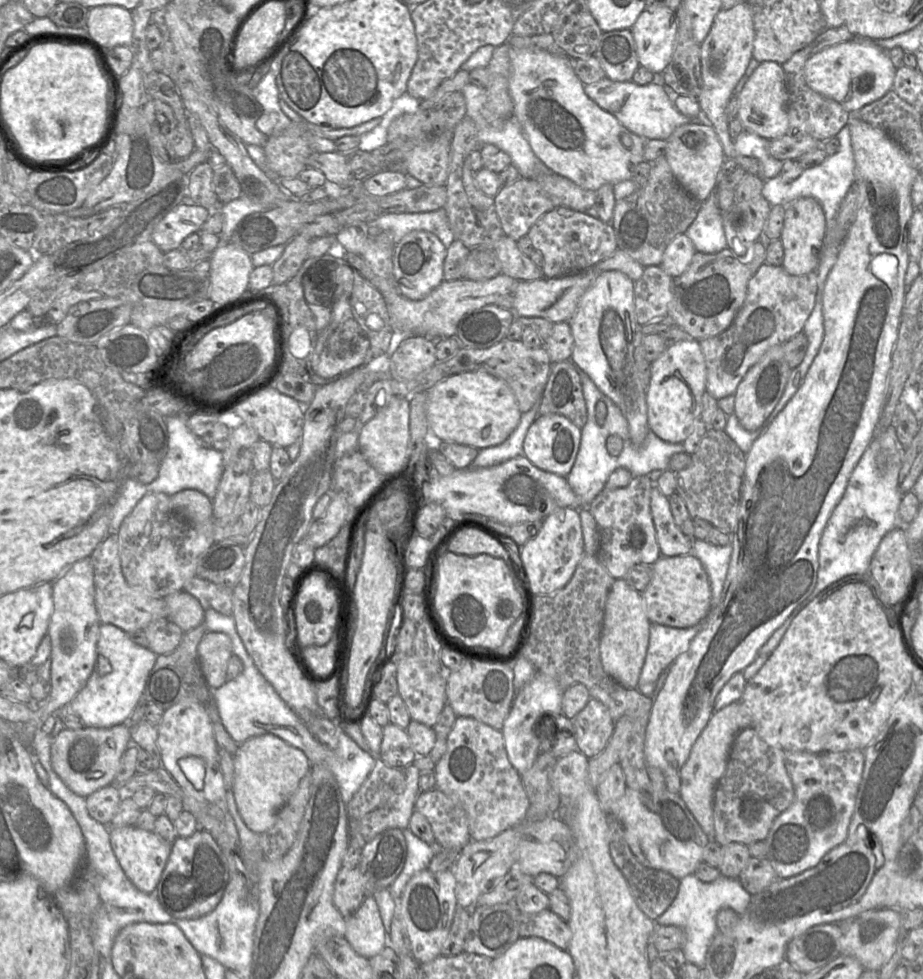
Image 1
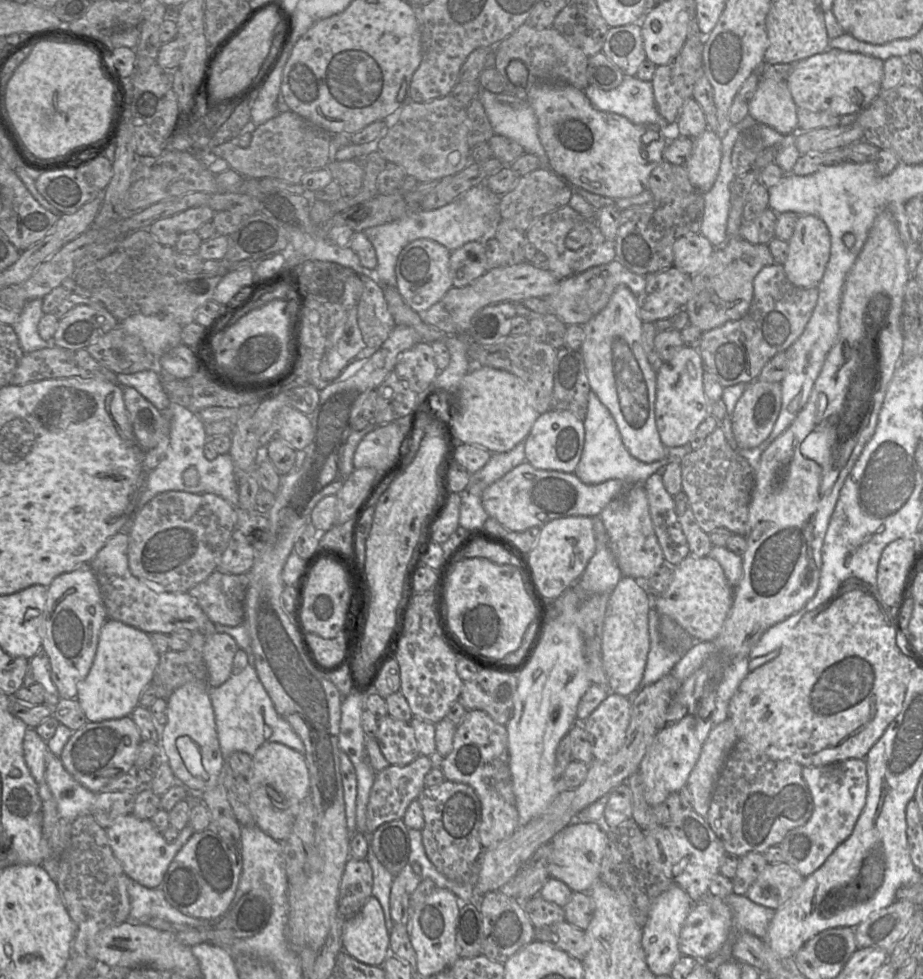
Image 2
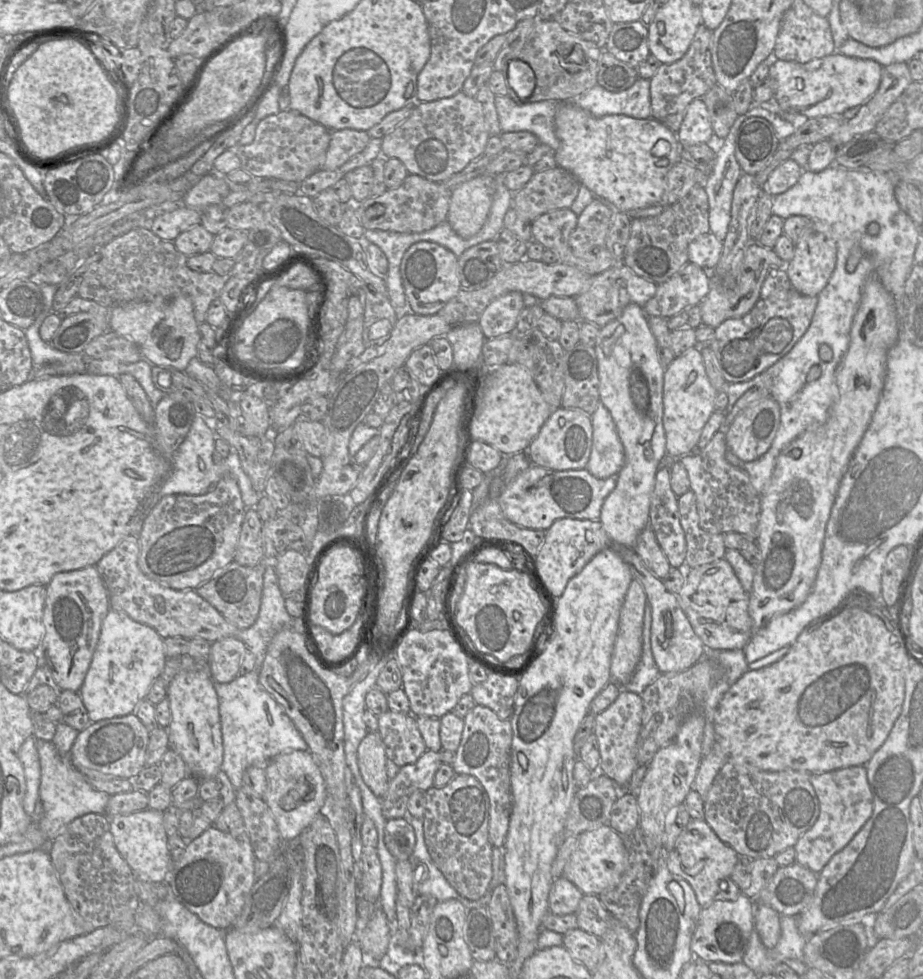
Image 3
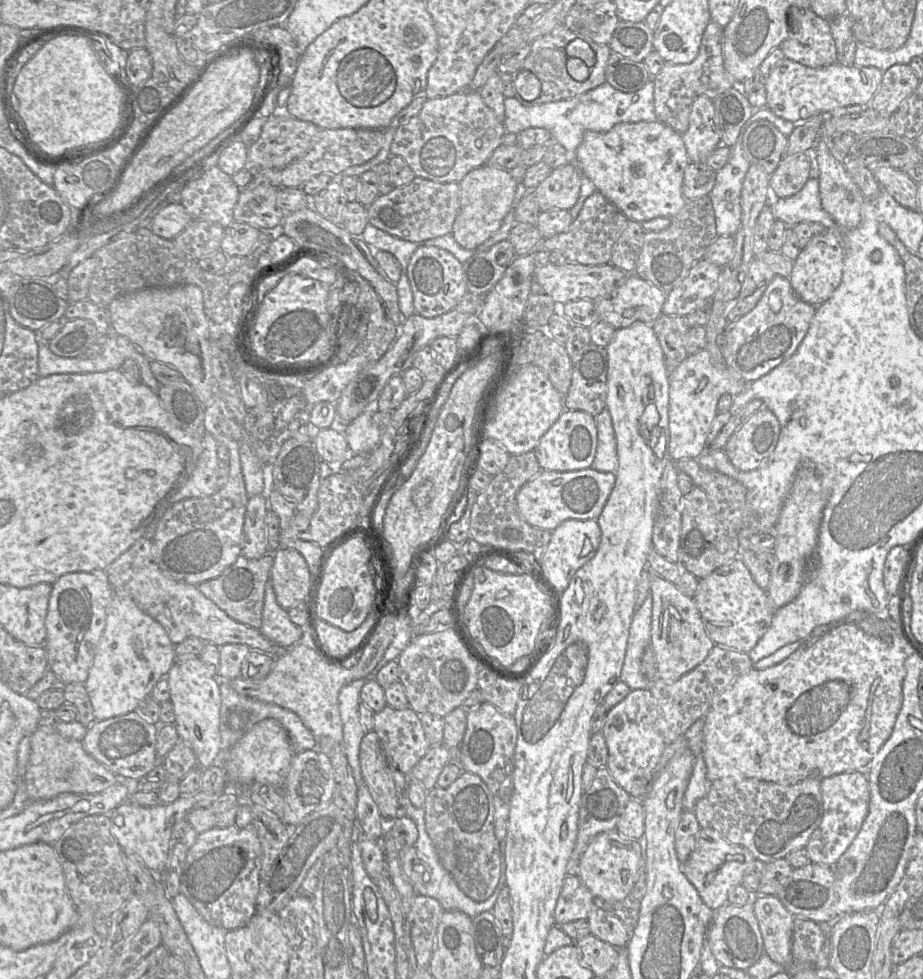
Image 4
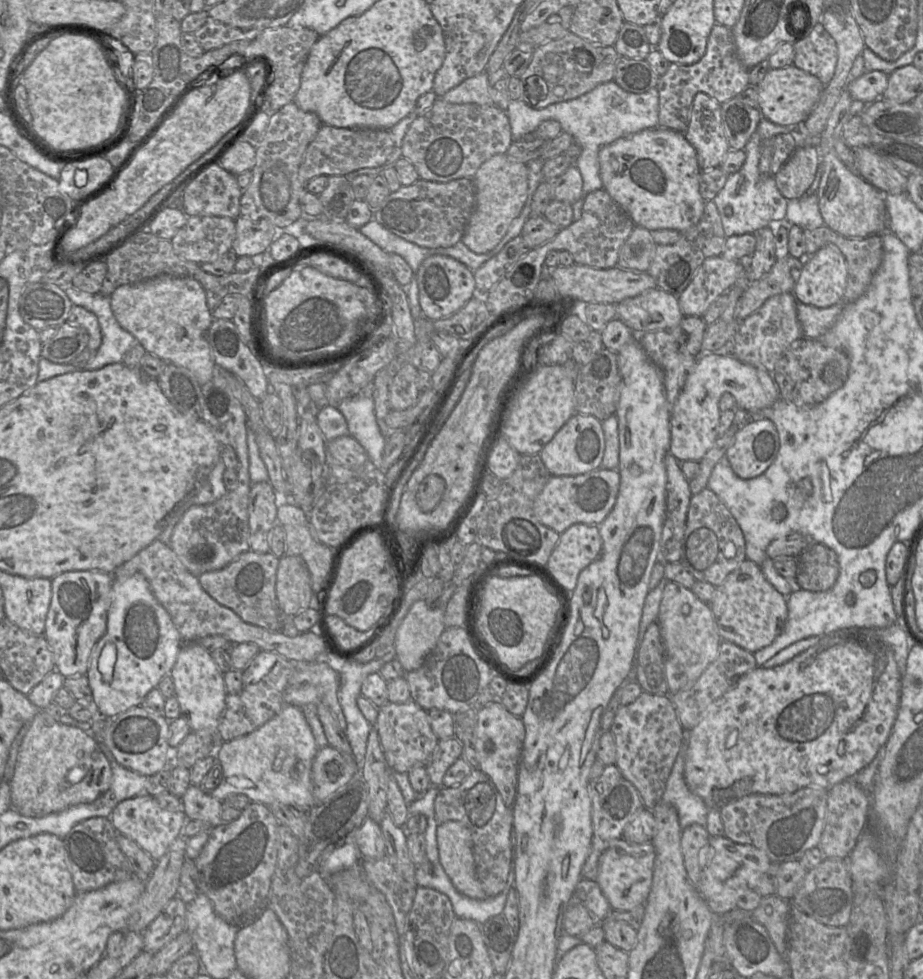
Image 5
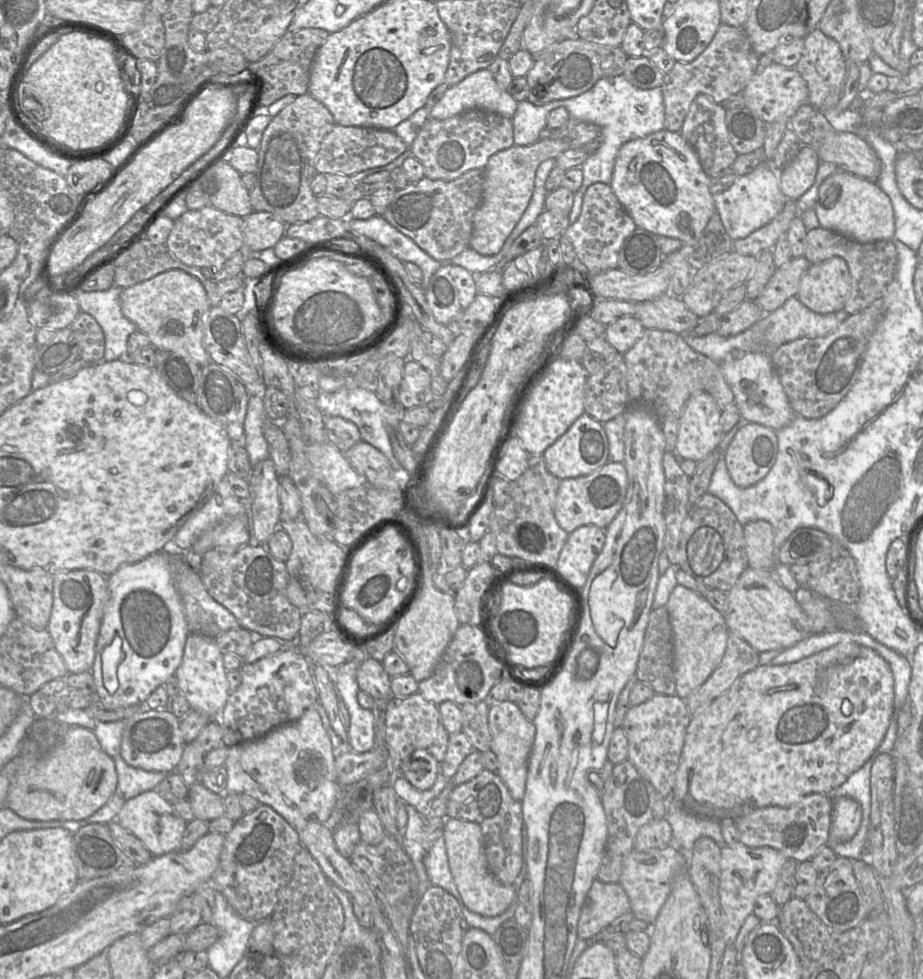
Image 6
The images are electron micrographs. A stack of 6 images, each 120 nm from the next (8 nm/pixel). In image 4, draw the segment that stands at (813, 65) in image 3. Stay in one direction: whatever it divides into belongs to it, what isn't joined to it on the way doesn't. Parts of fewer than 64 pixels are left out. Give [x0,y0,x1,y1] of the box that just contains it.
[764,57,883,123]

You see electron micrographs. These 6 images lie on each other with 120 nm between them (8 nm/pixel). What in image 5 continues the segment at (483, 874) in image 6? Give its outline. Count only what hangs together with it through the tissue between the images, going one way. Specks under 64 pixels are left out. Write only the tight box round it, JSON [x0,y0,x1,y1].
[436,821,488,899]

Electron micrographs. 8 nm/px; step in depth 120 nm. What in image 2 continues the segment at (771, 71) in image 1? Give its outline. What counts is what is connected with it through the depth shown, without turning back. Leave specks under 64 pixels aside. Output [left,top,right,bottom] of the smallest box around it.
[748,79,799,134]

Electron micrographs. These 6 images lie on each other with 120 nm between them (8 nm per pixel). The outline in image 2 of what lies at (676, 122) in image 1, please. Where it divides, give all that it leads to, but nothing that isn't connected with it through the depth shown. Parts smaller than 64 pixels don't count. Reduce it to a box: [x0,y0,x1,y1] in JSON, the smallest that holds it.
[584,76,665,124]

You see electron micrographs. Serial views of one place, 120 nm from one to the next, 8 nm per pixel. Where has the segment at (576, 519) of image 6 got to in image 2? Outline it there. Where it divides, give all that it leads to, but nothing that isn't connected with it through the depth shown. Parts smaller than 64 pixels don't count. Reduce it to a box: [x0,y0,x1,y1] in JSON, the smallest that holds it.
[482,462,626,531]

